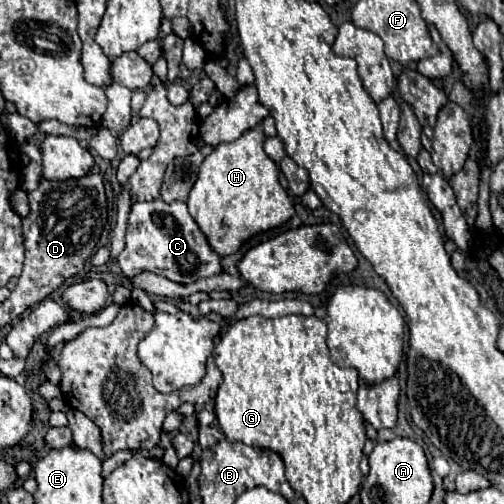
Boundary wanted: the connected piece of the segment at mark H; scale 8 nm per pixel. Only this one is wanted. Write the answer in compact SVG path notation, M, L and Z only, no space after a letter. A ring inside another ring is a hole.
M249 128L239 140L215 146L191 188L189 214L219 256L233 254L253 234L281 226L295 214L294 204L279 182L279 166L265 154L263 144L265 132Z

